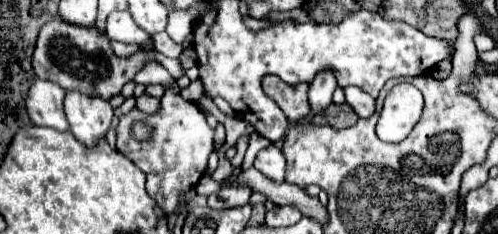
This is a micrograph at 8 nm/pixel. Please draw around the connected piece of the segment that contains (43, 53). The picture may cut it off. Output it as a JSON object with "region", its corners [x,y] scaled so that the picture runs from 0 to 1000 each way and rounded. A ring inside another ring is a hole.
{"region":[[[114,68],[82,111],[62,274],[66,274],[70,316],[82,325],[86,342],[106,342],[106,350],[122,359],[122,376],[131,376],[131,385],[163,376],[163,393],[171,393],[179,410],[203,410],[203,419],[219,427],[223,410],[239,402],[247,359],[267,342],[267,325],[299,256],[311,256],[323,282],[331,282],[347,333],[367,325],[363,274],[351,248],[335,248],[315,214],[283,214],[259,248],[239,248],[227,231],[223,171],[211,154],[207,128],[199,128],[195,111],[139,103],[122,68]]]}

